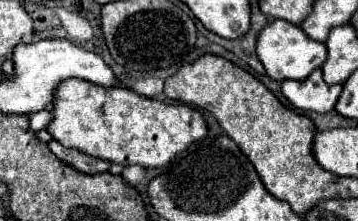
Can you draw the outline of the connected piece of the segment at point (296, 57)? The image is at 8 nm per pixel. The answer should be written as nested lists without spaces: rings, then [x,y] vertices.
[[[272,20],[260,30],[256,52],[266,74],[272,80],[302,80],[312,70],[320,68],[326,60],[326,46],[322,42],[308,38],[300,26],[286,20]]]

